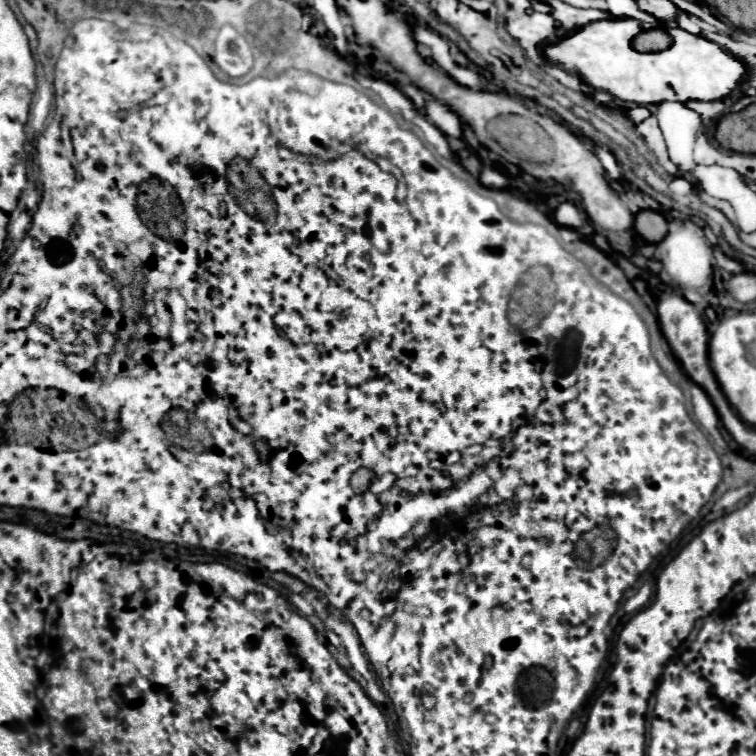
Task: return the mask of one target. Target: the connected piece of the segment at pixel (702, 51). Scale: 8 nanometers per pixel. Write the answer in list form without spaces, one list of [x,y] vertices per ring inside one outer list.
[[[603,19],[589,23],[573,35],[551,43],[543,55],[581,77],[595,89],[609,91],[615,99],[633,101],[637,105],[657,105],[663,101],[717,101],[729,97],[747,77],[747,65],[721,45],[683,31],[675,21],[669,23],[673,45],[659,53],[639,53],[631,47],[635,35],[643,31],[637,19]]]

